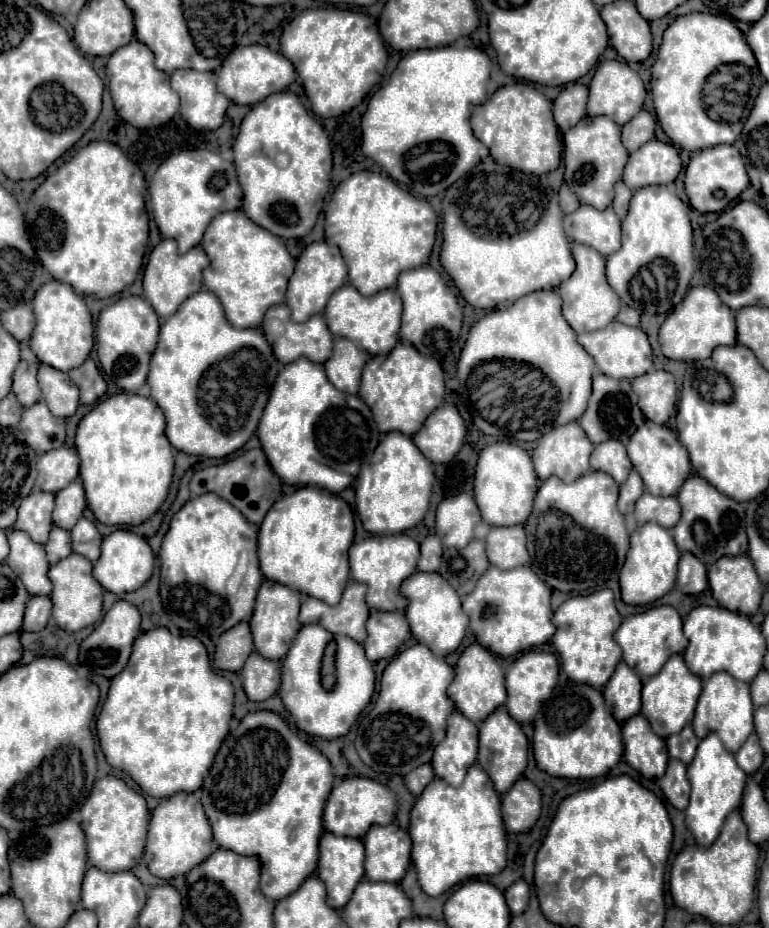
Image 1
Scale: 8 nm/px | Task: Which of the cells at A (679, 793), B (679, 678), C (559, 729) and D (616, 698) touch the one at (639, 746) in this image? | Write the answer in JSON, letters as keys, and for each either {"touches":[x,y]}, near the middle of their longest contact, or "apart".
{"A":{"touches":[665,769]},"B":{"touches":[651,726]},"C":{"touches":[622,741]},"D":{"touches":[630,716]}}

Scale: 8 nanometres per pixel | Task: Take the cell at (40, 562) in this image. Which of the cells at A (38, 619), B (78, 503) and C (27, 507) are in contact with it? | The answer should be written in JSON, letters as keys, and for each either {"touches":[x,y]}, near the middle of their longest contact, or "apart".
{"A":{"touches":[40,595]},"B":"apart","C":{"touches":[28,535]}}

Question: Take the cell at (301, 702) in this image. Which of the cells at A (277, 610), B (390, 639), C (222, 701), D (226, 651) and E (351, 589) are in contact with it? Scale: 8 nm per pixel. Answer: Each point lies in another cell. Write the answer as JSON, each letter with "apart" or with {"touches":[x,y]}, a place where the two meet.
{"A":{"touches":[291,643]},"B":{"touches":[365,655]},"C":"apart","D":"apart","E":{"touches":[334,632]}}

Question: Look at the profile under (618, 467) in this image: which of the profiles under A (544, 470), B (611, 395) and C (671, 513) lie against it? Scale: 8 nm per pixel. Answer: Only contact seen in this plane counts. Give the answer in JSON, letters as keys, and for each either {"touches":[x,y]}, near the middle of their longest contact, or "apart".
{"A":{"touches":[589,457]},"B":{"touches":[611,439]},"C":"apart"}

